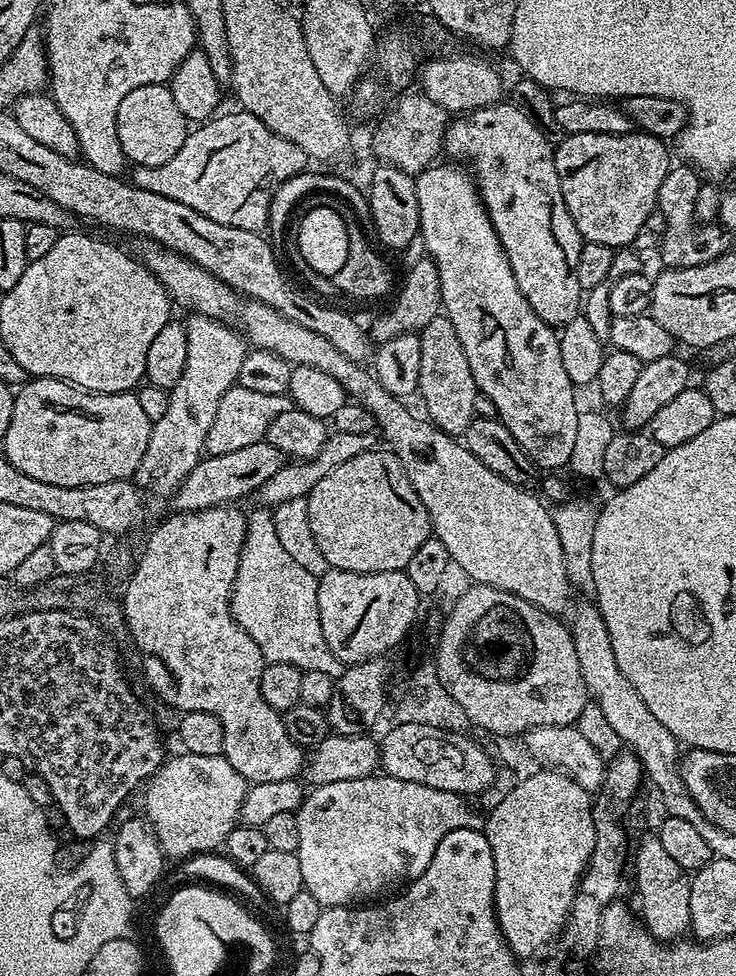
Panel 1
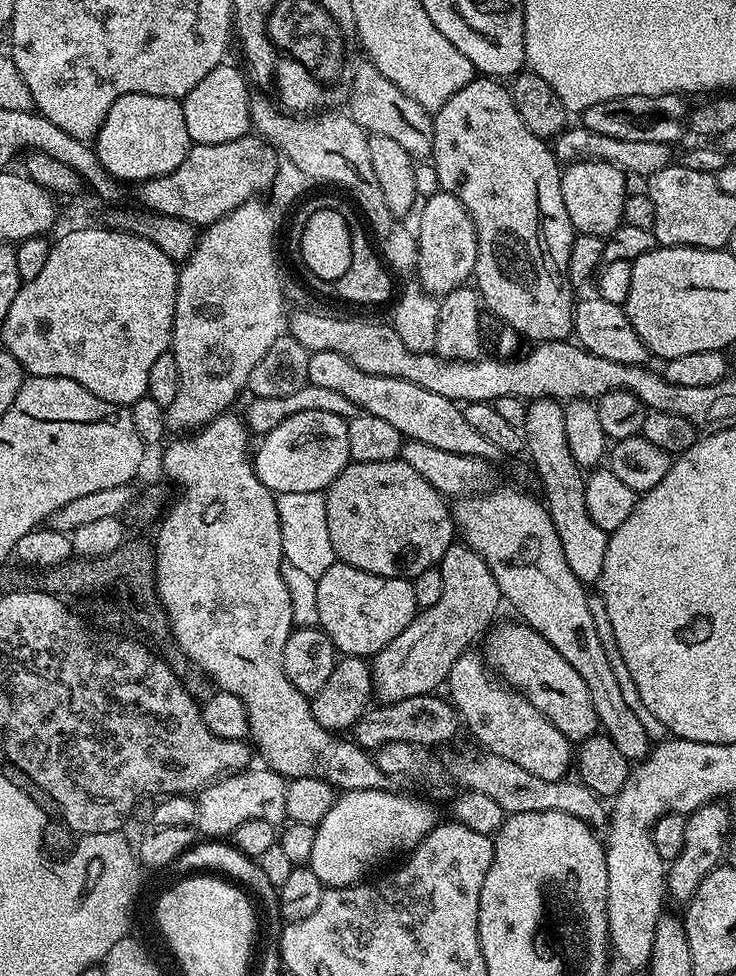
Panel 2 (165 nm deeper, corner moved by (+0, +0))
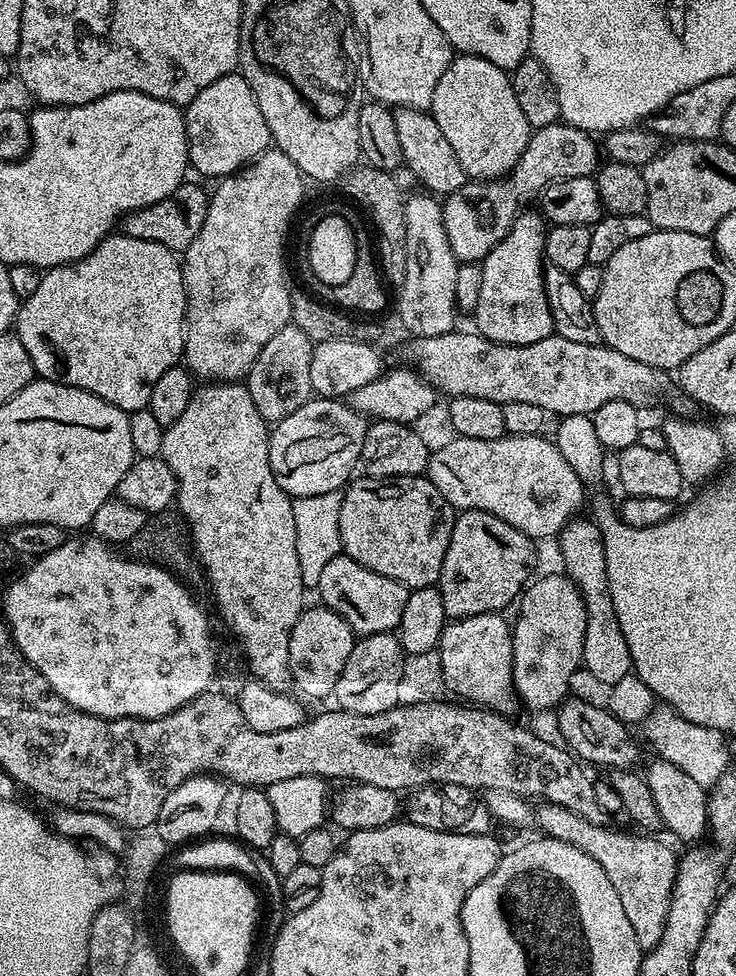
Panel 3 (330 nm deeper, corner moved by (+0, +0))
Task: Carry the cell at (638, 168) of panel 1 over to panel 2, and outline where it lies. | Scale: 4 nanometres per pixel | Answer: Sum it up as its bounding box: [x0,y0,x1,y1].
[561,160,630,238]

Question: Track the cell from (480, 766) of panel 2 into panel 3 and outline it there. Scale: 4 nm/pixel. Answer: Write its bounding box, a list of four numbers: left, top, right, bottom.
[538,802,678,950]

